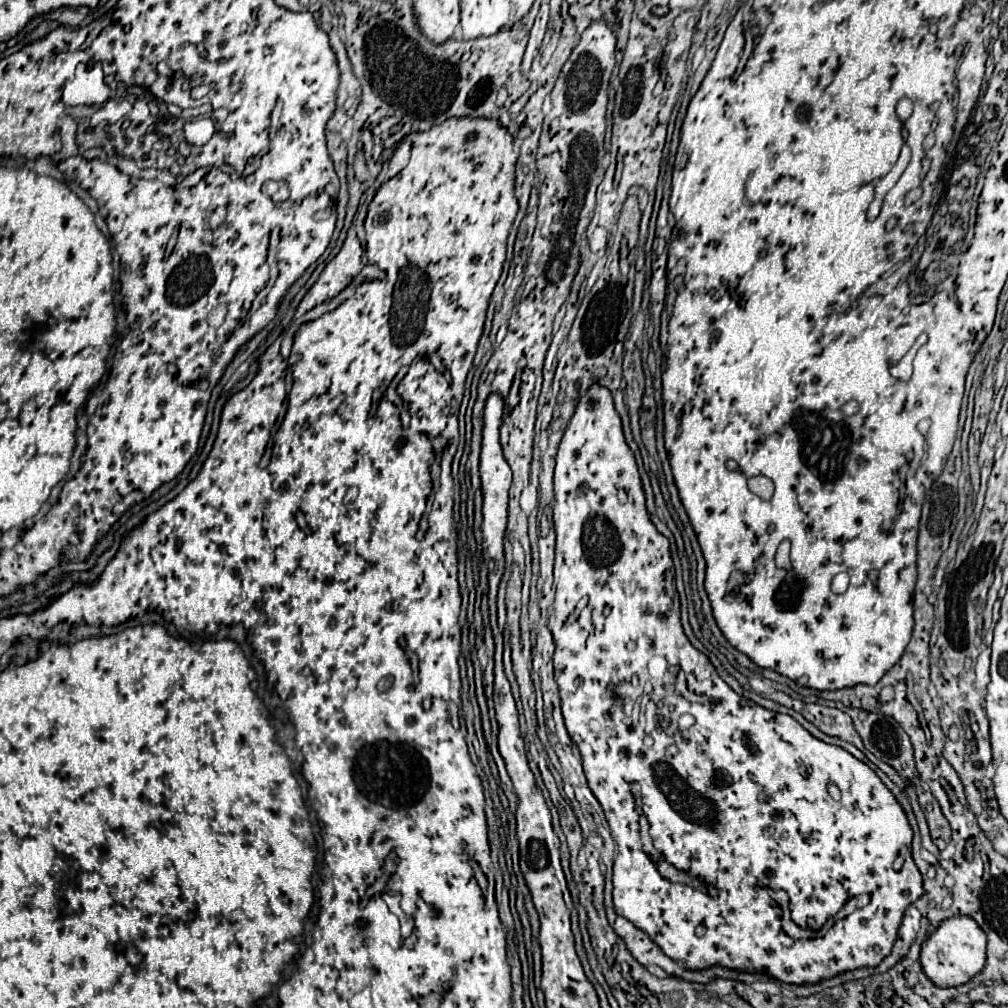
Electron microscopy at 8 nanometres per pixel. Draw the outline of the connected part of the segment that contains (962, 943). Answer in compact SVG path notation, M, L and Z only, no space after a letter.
M968 916L949 918L941 922L930 938L922 944L920 962L925 975L939 988L960 986L972 980L986 964L987 936Z

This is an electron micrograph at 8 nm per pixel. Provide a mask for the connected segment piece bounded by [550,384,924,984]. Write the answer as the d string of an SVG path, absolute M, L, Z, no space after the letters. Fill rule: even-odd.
M592 384L592 388L588 388L588 392L584 396L580 396L576 412L562 436L560 448L558 448L558 456L556 456L556 465L554 469L554 503L552 503L552 520L556 534L555 545L555 560L554 560L554 616L550 618L550 630L554 634L554 644L556 644L556 652L554 652L554 676L558 682L558 690L560 690L561 710L564 714L564 722L566 722L566 730L572 738L572 742L576 742L580 754L582 754L582 764L584 764L584 774L588 780L588 786L592 790L592 794L598 798L606 820L610 824L612 836L616 840L618 852L614 858L614 908L620 916L628 918L632 924L636 924L640 930L644 930L662 950L666 956L670 956L672 960L686 960L688 968L710 968L714 964L722 964L726 968L736 968L736 970L748 970L748 972L768 972L770 976L778 978L780 982L790 982L790 984L806 984L806 982L820 982L826 978L832 978L840 972L846 970L854 970L854 968L864 968L864 966L872 966L876 968L892 950L894 940L896 940L896 932L898 926L902 922L902 914L904 910L916 902L924 890L922 890L922 874L916 868L912 854L910 854L910 842L912 842L912 828L906 820L904 810L900 808L900 804L896 802L896 798L892 796L892 792L880 782L880 778L874 774L874 770L870 770L864 762L856 760L852 754L848 754L846 750L838 748L838 746L830 746L824 744L822 740L814 738L810 732L806 732L792 716L788 714L776 714L770 712L742 696L738 696L714 670L714 666L710 664L710 660L698 652L688 638L684 636L682 624L680 624L680 602L670 598L664 592L664 574L666 570L673 569L673 561L670 558L670 544L668 538L664 538L654 524L650 522L648 510L646 510L646 500L644 500L644 490L642 490L642 482L640 482L640 474L636 468L636 460L632 450L628 448L624 434L622 434L622 424L620 424L620 416L612 404L612 394L606 388L600 388L598 384ZM652 656L662 656L666 658L668 666L676 666L678 670L686 672L686 684L688 690L698 694L698 696L706 696L710 698L710 702L706 704L698 704L698 702L686 702L684 698L678 698L676 702L672 702L670 708L678 708L678 712L670 712L674 718L678 714L692 714L694 716L694 724L692 728L680 730L674 724L674 718L670 724L662 724L658 722L658 728L652 734L652 742L648 742L648 734L642 728L634 728L634 720L632 720L632 710L634 710L634 700L636 700L636 690L642 690L642 686L648 682L648 660ZM826 782L836 782L838 788L842 790L842 798L840 800L832 800L826 792ZM632 784L640 784L642 786L642 798L644 798L644 814L650 822L650 834L654 840L654 846L662 852L662 856L676 866L678 870L690 874L690 876L698 876L706 882L706 892L700 892L698 888L692 888L688 884L674 884L666 878L660 876L656 862L652 862L652 858L642 850L642 840L640 840L640 826L638 826L638 814L634 808L634 796L632 796ZM768 888L780 888L786 890L790 896L790 910L792 910L792 918L794 922L812 932L812 936L800 936L800 938L792 938L782 930L782 920L772 920L772 914L778 910L774 908L774 900L768 896Z

